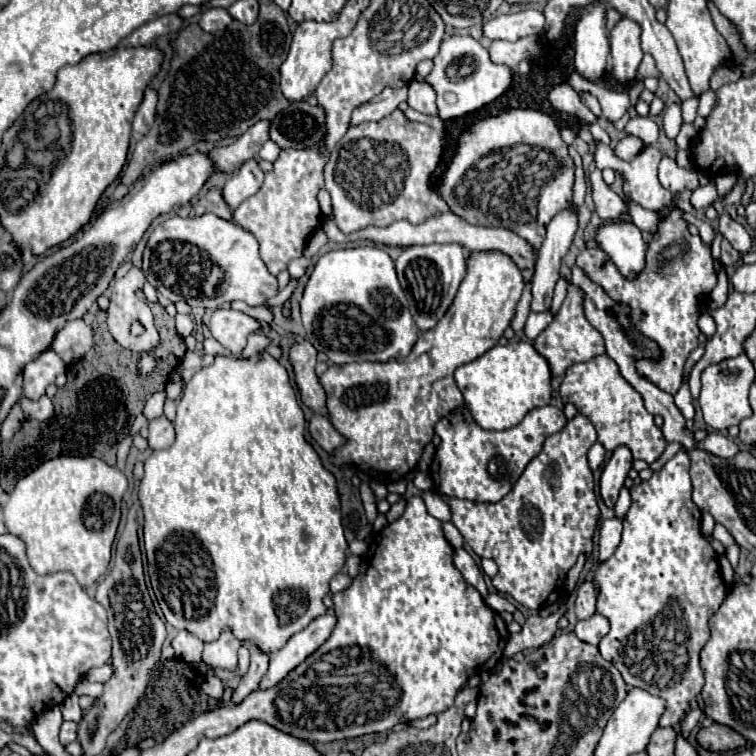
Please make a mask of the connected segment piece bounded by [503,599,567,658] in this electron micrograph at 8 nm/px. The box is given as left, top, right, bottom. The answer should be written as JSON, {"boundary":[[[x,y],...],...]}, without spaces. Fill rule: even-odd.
{"boundary":[[[565,599],[557,612],[543,618],[543,616],[529,616],[521,628],[521,632],[511,634],[509,636],[509,644],[505,646],[503,656],[511,658],[517,652],[523,652],[527,648],[543,648],[547,644],[551,644],[551,640],[555,638],[557,630],[559,630],[558,621],[565,613],[567,599]]]}

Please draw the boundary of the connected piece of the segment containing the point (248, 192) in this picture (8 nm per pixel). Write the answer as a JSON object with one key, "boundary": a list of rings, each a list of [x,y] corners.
{"boundary":[[[247,160],[241,166],[241,170],[225,182],[225,186],[221,188],[221,194],[229,204],[229,208],[235,210],[243,200],[253,196],[261,188],[261,184],[263,184],[261,168],[257,166],[255,160]]]}

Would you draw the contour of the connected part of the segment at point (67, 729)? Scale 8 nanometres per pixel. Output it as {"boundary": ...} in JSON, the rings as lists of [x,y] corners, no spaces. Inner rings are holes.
{"boundary":[[[63,722],[61,726],[61,734],[59,734],[59,740],[61,744],[71,744],[77,740],[77,724],[75,722]]]}

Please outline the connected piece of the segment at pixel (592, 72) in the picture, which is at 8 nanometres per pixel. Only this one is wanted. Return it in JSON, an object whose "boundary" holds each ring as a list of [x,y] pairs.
{"boundary":[[[587,6],[575,28],[575,68],[577,72],[597,82],[601,80],[607,64],[609,40],[605,32],[605,6]]]}

